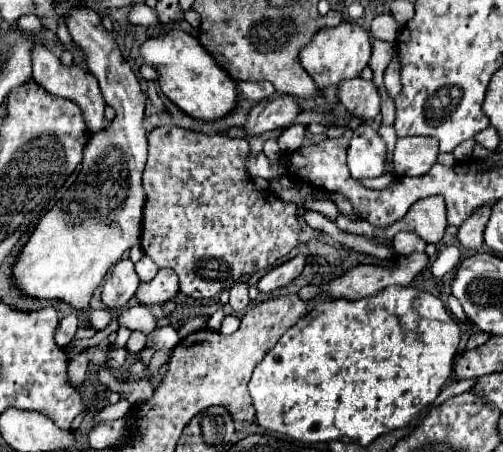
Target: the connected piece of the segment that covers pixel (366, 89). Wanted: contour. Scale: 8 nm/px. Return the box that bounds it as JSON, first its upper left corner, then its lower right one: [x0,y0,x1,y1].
[339,78,381,120]

